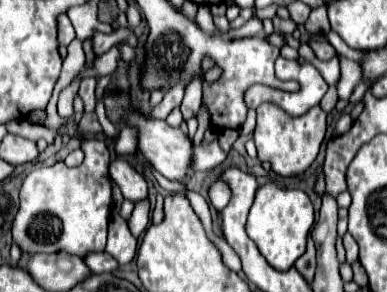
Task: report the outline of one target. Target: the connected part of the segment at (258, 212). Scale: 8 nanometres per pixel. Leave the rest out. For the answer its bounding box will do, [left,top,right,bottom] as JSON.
[246,183,314,271]

